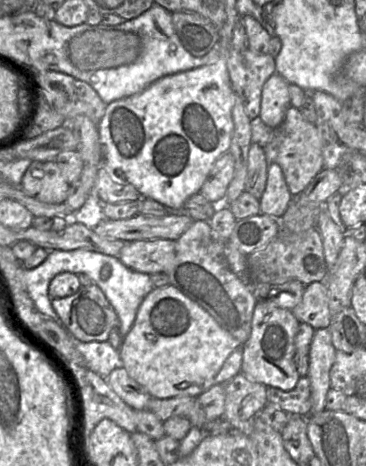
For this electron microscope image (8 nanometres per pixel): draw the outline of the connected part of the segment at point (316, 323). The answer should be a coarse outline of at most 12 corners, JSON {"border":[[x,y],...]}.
{"border":[[324,282],[305,286],[291,312],[315,330],[331,324]]}

